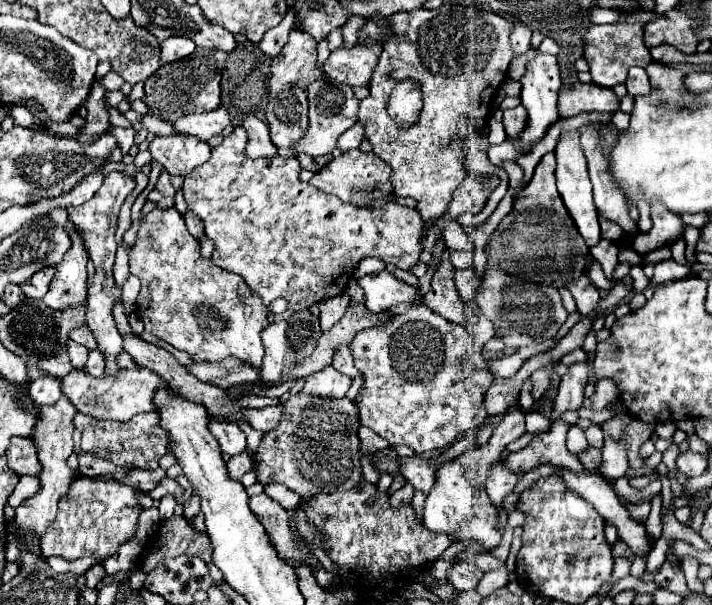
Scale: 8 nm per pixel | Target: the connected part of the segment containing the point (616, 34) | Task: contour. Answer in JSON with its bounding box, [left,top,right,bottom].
[583,11,659,87]

